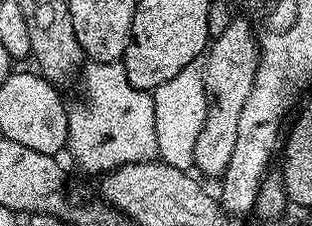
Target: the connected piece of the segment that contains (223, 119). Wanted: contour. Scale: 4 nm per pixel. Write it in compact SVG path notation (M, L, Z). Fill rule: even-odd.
M233 18L221 35L210 41L209 47L202 57L203 81L207 95L207 117L201 134L197 134L197 146L193 146L194 167L200 168L207 176L222 177L225 166L229 166L229 158L233 154L233 146L237 143L237 118L241 118L241 110L245 107L245 98L249 98L249 90L253 88L253 78L259 65L259 46L257 32L247 20Z

